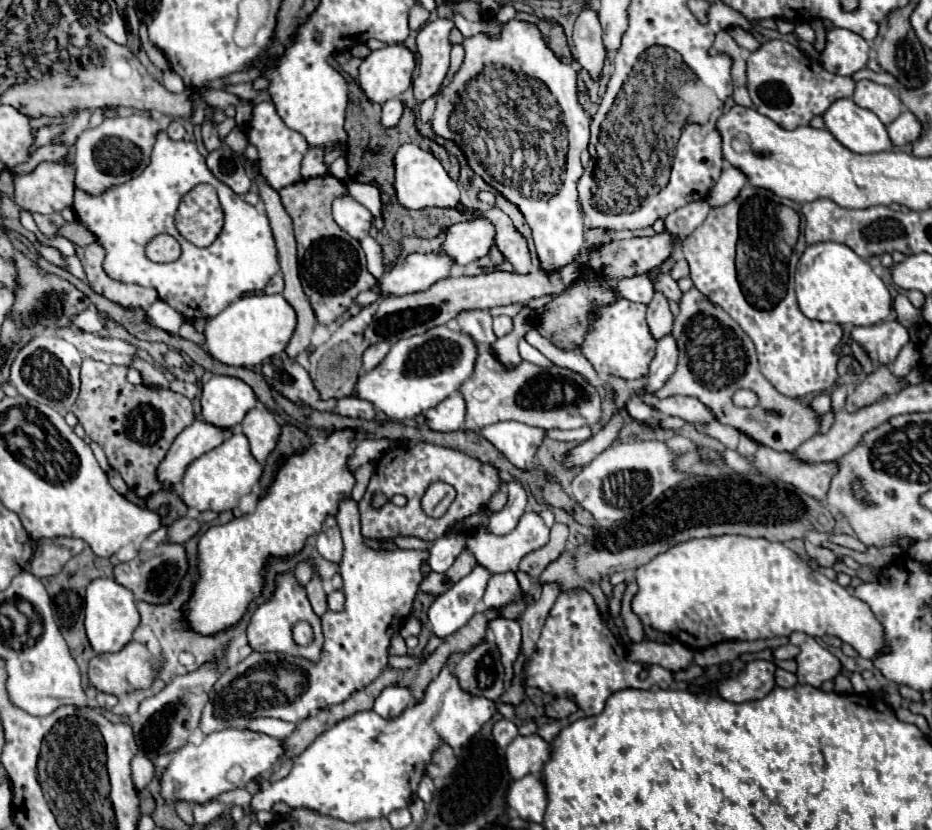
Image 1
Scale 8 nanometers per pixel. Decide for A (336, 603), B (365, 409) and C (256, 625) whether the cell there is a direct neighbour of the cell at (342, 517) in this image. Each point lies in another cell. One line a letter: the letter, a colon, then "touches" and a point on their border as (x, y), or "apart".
A: touches (344, 604)
B: apart
C: touches (300, 656)

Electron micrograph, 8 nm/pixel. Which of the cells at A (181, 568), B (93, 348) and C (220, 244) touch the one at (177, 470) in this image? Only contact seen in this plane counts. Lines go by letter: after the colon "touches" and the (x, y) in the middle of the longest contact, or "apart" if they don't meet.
A: apart
B: apart
C: apart

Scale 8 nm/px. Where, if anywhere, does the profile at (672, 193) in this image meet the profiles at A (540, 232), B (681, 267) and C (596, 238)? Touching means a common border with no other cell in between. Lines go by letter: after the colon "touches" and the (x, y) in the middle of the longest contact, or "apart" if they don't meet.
A: touches (583, 219)
B: apart
C: touches (602, 227)

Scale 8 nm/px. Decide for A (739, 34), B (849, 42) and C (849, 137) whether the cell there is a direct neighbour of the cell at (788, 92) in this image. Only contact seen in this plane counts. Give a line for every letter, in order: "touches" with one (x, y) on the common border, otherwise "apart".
A: touches (755, 49)
B: touches (831, 71)
C: touches (832, 103)

